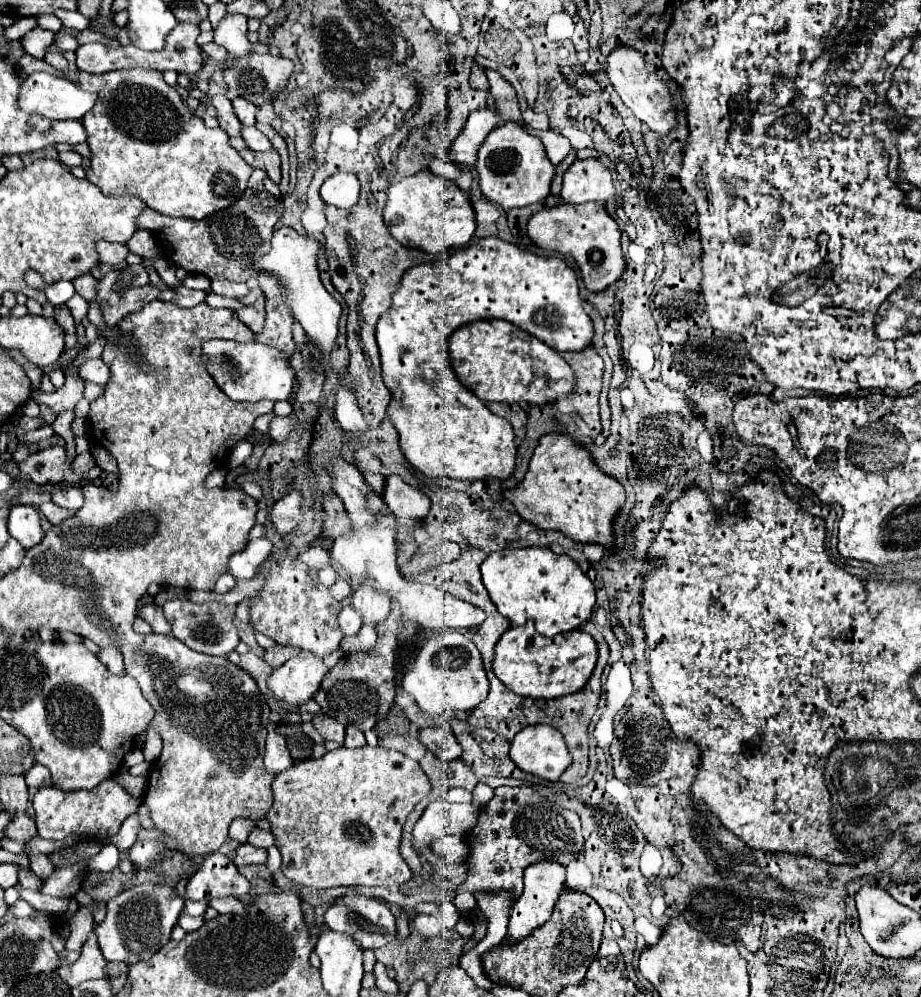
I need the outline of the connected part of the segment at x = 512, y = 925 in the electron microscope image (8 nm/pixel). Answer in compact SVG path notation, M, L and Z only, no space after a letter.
M536 862L524 870L524 892L512 906L508 934L502 942L520 942L520 940L528 938L528 934L536 926L542 926L552 916L554 904L564 888L564 878L566 878L566 868L556 862Z

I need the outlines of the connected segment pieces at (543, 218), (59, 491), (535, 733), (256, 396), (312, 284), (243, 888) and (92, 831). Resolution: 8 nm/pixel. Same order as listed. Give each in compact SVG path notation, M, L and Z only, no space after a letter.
M588 202L584 206L560 204L544 208L530 218L528 236L542 250L572 256L582 272L582 282L590 292L602 292L604 288L620 280L624 272L626 262L620 248L620 228L598 202Z
M62 486L56 488L52 494L52 500L68 510L78 510L84 504L84 496L82 496L82 488L80 486Z
M548 724L522 728L510 742L510 760L520 770L548 782L558 782L572 762L562 734Z
M208 340L202 346L206 370L212 374L220 390L238 402L260 402L260 400L288 400L294 390L296 374L284 358L284 354L272 346L260 342L240 344L236 340Z
M280 228L272 236L272 248L262 260L256 262L258 270L272 272L280 278L282 286L288 290L288 306L292 310L292 316L302 324L308 338L320 346L324 354L328 354L334 346L336 334L338 334L338 318L340 318L340 304L334 296L326 292L326 288L320 282L320 274L316 268L316 254L320 246L318 242L312 242L306 236L300 236L294 228Z
M208 854L198 872L188 880L188 900L212 900L212 898L242 898L250 892L250 882L238 872L234 862L220 854Z
M108 778L100 782L96 790L62 792L62 790L56 790L56 786L40 788L32 800L32 806L34 806L34 820L38 826L40 838L58 842L72 834L78 834L88 842L104 842L120 830L122 822L138 810L140 802L128 796L120 784Z

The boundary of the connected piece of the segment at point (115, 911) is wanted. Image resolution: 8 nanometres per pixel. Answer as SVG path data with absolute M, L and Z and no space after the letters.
M140 884L132 886L108 902L108 914L102 924L94 924L98 946L108 962L134 964L152 958L168 940L170 932L182 914L184 900L178 898L172 886Z

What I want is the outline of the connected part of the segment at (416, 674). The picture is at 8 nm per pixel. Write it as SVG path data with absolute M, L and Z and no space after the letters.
M456 630L432 636L418 652L414 668L404 676L402 688L430 716L440 716L456 710L472 710L488 696L488 678L480 650L470 638Z

